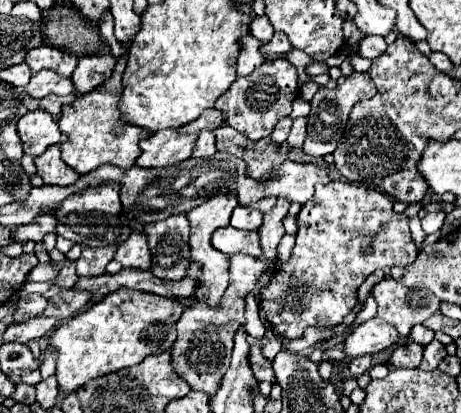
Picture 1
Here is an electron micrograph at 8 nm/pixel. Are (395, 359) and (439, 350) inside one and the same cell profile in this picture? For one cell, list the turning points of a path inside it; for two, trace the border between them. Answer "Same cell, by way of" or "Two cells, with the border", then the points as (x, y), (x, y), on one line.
Two cells, with the border (419, 369), (420, 364), (422, 363), (424, 346)

